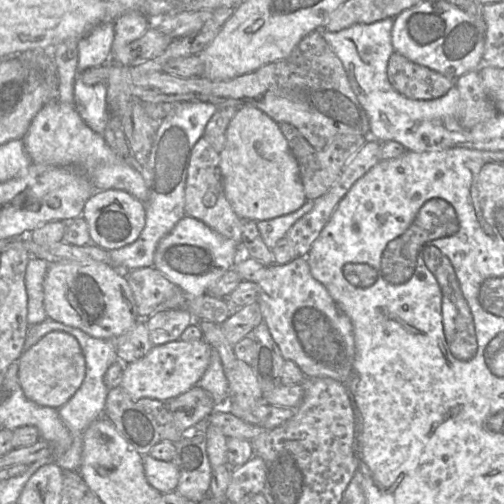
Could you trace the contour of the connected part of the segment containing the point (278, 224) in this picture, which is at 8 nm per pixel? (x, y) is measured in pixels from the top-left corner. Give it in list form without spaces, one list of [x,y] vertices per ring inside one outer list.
[[[306,199],[305,203],[295,212],[270,220],[256,222],[261,237],[269,249],[272,250],[276,243],[286,236],[292,225],[312,210],[315,205],[314,201]]]

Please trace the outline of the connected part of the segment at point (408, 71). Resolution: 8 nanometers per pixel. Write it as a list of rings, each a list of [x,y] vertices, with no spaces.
[[[395,51],[388,61],[387,77],[395,91],[413,100],[440,98],[455,85],[456,80],[413,63]]]

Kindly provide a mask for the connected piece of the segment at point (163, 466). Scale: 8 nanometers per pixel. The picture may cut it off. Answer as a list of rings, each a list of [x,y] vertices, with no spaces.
[[[149,454],[142,459],[146,479],[153,488],[162,494],[176,491],[179,471],[172,461],[157,460]]]

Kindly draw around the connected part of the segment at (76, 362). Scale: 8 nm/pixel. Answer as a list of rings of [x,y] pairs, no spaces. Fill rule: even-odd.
[[[63,331],[49,332],[19,358],[19,384],[25,396],[41,406],[63,406],[80,388],[85,374],[85,358],[78,340]]]

